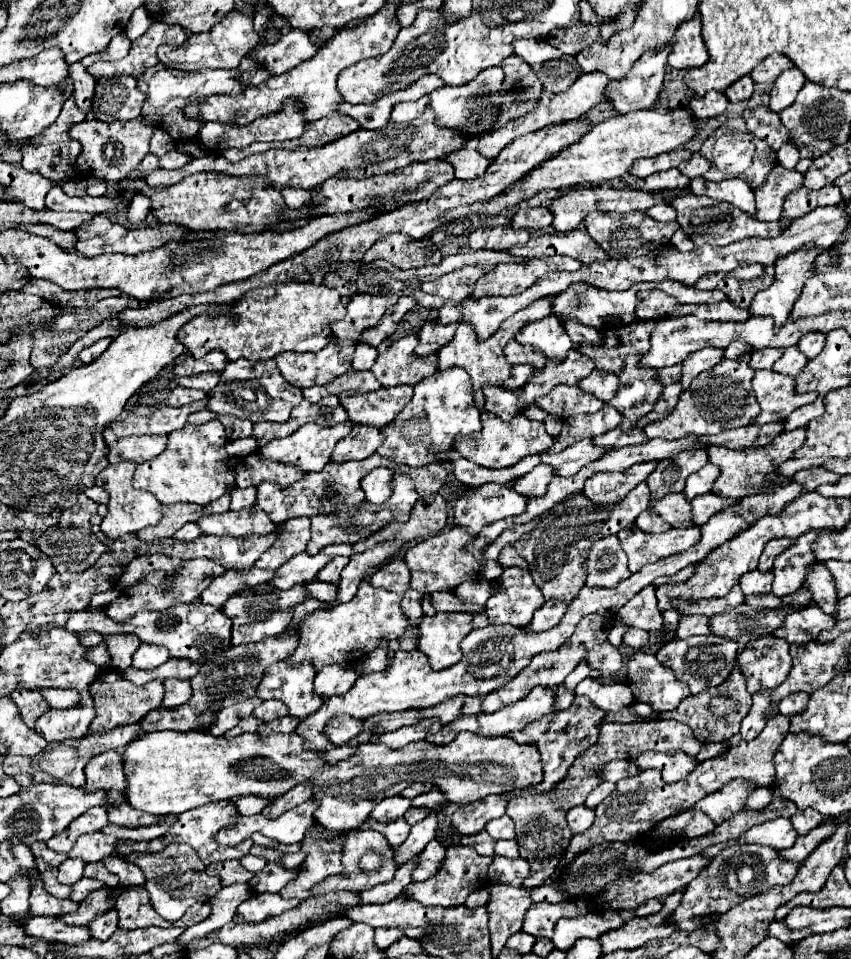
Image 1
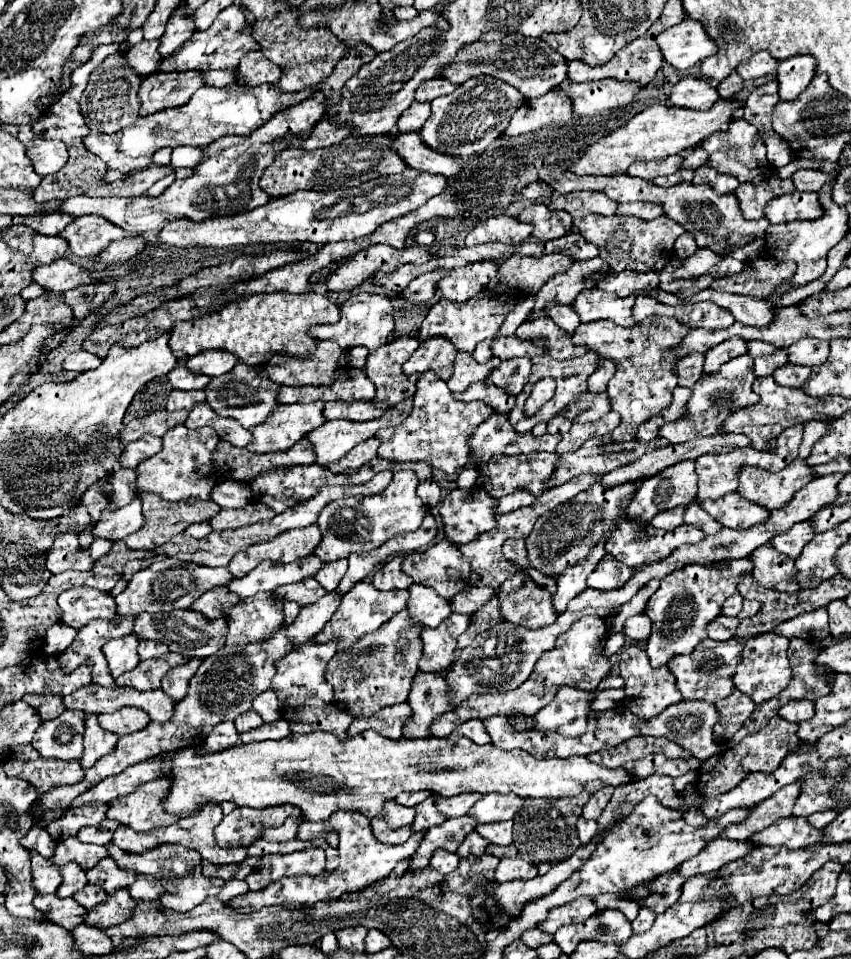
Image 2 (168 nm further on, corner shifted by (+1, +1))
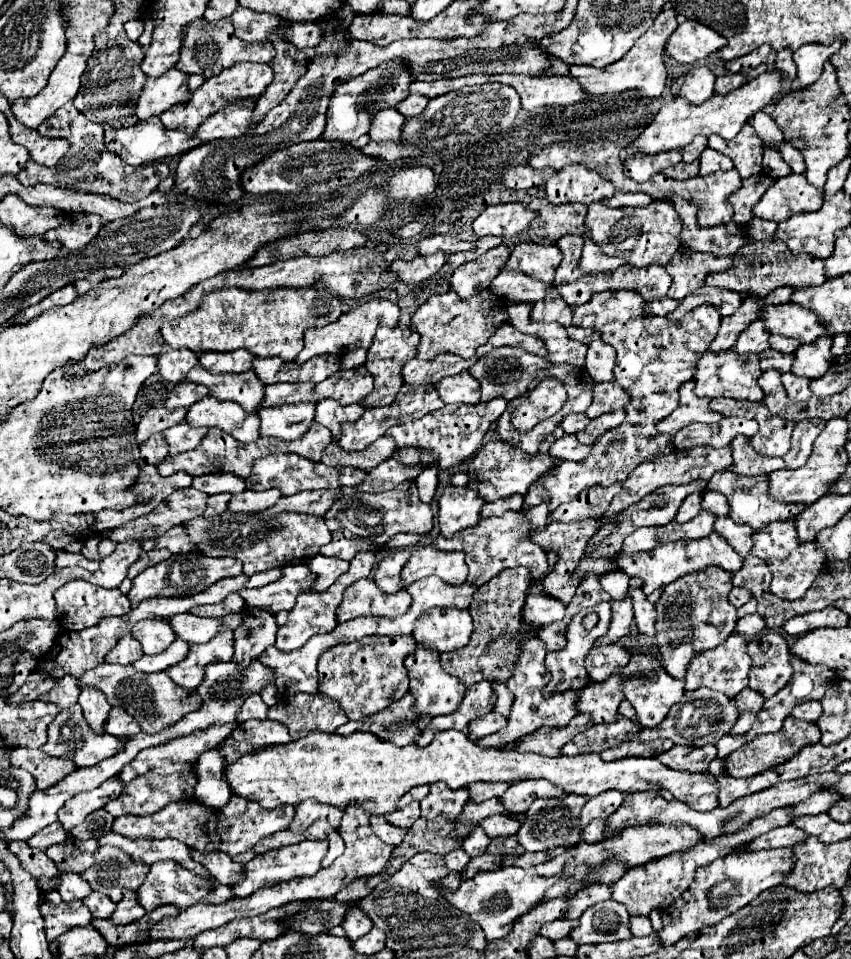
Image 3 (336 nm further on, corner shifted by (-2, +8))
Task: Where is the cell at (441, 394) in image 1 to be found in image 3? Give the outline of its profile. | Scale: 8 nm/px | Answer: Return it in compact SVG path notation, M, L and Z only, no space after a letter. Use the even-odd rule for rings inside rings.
M495 398L489 402L481 402L481 404L445 404L443 408L419 420L387 430L385 436L393 438L399 448L415 446L415 448L433 452L437 456L437 464L441 470L453 470L455 466L471 458L479 450L487 430L505 412L505 408L507 408L507 402L503 398Z

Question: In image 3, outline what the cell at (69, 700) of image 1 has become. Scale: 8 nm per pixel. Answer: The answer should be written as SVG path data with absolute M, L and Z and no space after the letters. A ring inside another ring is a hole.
M101 664L101 672L87 672L87 676L79 678L79 686L81 688L91 686L101 690L111 706L125 706L125 710L131 712L131 716L135 716L135 720L147 732L161 732L163 728L181 720L187 712L199 708L199 694L195 690L177 686L167 676L167 672L143 674L137 672L133 666Z

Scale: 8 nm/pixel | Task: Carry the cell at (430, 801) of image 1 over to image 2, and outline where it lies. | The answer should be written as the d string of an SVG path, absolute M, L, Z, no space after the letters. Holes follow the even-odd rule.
M464 793L464 795L456 795L456 797L438 797L436 807L446 817L460 817L460 815L468 815L468 811L474 807L474 803L480 797L482 795L472 795L472 793Z

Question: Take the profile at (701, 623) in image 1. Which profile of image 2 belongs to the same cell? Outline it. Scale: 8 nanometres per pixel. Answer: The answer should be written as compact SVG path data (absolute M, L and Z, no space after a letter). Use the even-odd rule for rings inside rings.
M720 615L718 619L714 619L710 625L708 625L708 637L714 639L714 641L728 641L736 635L736 629L740 625L740 619L738 617L724 617Z

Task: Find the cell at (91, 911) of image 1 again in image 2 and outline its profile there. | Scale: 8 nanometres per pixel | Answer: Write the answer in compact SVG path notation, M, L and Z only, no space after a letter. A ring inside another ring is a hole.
M118 889L114 895L108 895L108 899L94 909L88 911L86 923L94 925L98 929L108 929L116 923L124 923L124 919L132 917L132 911L136 907L136 901L130 897L128 889Z

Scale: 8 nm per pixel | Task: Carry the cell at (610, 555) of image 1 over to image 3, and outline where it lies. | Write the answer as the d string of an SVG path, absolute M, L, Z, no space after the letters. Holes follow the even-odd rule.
M609 570L601 576L601 586L603 590L613 598L613 600L621 600L627 592L629 586L629 576L623 570Z

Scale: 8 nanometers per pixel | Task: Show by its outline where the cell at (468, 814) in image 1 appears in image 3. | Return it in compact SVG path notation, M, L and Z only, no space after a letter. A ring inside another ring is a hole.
M527 780L523 784L511 784L499 800L507 812L521 814L527 812L529 804L535 798L553 798L553 796L565 796L565 792L559 792L555 784L547 784L547 780Z

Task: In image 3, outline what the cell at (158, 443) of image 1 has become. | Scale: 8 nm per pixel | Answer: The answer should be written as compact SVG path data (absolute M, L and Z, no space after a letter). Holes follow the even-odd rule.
M163 434L151 436L147 442L143 442L143 444L139 446L139 450L141 450L139 466L145 466L145 464L155 464L155 466L157 466L159 462L163 462L163 460L167 458L167 452L169 452Z

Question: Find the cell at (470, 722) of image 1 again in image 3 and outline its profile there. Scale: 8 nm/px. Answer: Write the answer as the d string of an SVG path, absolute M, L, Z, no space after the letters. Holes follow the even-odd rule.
M489 712L489 714L477 718L477 720L473 720L469 724L469 734L473 738L485 738L485 736L497 732L499 728L503 728L503 724L507 724L507 718L505 716L501 716L497 712Z

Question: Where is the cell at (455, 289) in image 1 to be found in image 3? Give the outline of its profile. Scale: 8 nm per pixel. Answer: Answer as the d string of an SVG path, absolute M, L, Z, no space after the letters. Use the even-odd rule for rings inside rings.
M499 244L487 250L477 260L461 264L449 280L451 290L455 290L459 298L471 298L475 294L481 294L483 290L489 288L489 284L501 272L507 256L509 256L509 248L505 244Z

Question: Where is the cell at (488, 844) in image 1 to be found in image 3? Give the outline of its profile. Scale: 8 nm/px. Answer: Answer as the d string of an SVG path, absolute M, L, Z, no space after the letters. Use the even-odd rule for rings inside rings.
M477 826L473 832L471 832L471 836L467 836L467 840L463 840L463 850L471 856L471 858L475 858L475 856L479 856L479 854L483 854L485 850L487 850L487 846L489 846L489 836L483 832L483 828L481 826Z

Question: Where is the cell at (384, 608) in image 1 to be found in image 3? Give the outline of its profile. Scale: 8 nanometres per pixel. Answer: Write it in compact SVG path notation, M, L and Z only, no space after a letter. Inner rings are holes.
M363 578L345 590L343 602L337 608L337 622L341 624L357 616L397 618L403 616L409 606L411 606L411 594L407 590L387 594L381 592L373 580Z

